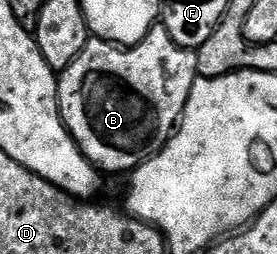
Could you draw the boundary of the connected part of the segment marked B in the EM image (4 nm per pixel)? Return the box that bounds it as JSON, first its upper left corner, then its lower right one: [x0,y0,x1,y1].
[58,25,200,173]

